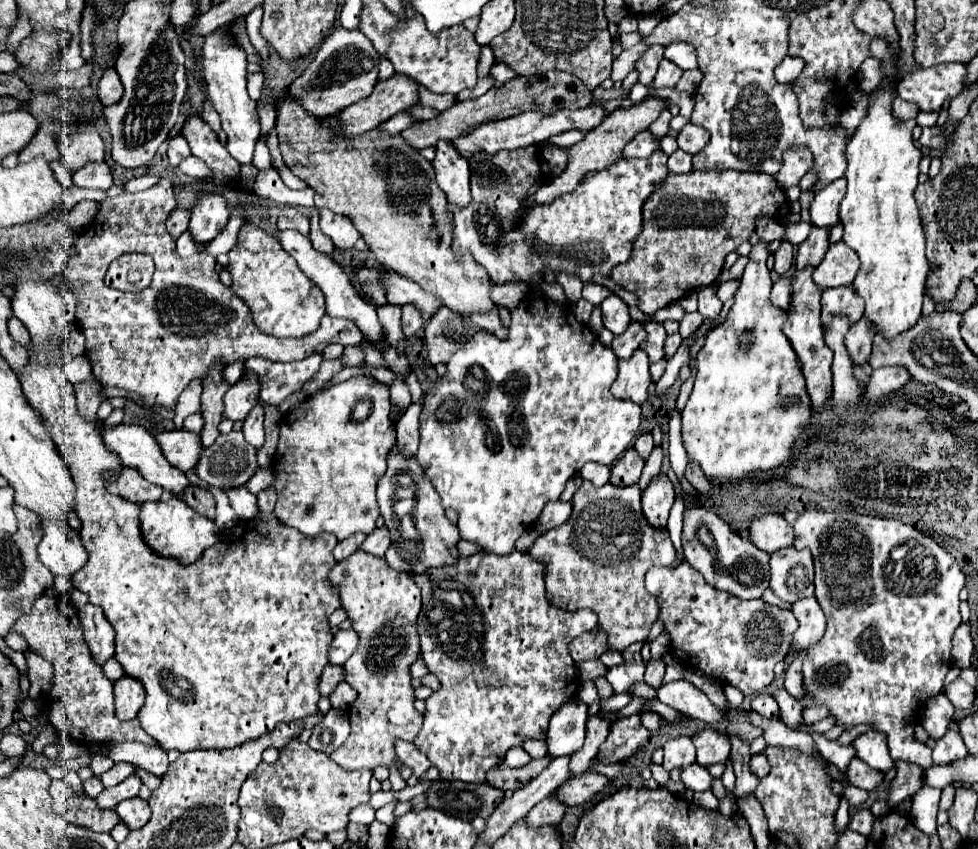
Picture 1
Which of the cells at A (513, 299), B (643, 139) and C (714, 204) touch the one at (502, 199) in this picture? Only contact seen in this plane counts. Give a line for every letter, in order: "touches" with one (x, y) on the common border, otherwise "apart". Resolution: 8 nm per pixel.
A: touches (510, 281)
B: touches (641, 157)
C: touches (641, 225)

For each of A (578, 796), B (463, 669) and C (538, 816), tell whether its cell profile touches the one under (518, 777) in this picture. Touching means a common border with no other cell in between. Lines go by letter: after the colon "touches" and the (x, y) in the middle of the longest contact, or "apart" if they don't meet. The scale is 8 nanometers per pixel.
A: apart
B: touches (490, 768)
C: apart

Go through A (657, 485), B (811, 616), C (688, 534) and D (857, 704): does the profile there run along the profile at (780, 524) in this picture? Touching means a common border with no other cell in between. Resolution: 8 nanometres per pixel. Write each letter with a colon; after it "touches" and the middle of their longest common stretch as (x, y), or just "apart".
A: apart
B: apart
C: touches (758, 548)
D: touches (793, 534)

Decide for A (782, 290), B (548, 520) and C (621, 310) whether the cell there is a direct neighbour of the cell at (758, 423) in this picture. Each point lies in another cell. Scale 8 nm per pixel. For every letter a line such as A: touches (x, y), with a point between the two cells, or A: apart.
A: touches (772, 304)
B: apart
C: apart

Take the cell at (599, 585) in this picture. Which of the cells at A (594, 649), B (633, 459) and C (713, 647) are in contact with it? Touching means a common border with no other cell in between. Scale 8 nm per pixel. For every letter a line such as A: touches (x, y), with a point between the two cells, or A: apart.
A: touches (605, 634)
B: touches (621, 487)
C: touches (648, 592)

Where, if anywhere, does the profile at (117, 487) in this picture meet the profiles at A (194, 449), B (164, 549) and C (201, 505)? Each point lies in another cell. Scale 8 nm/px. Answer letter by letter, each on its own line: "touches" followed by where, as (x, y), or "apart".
A: apart
B: touches (151, 501)
C: apart

